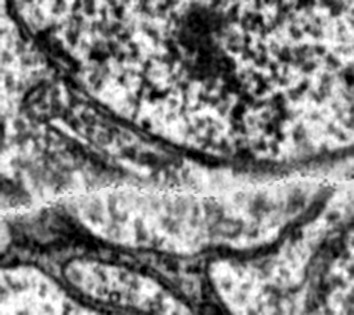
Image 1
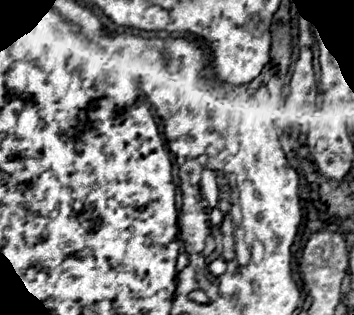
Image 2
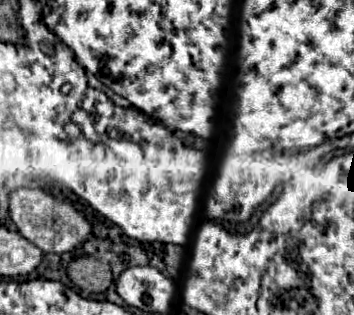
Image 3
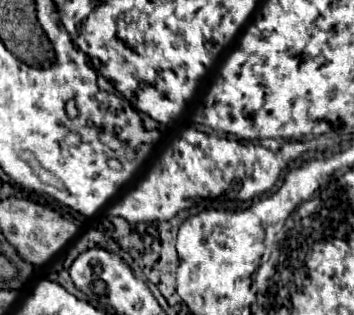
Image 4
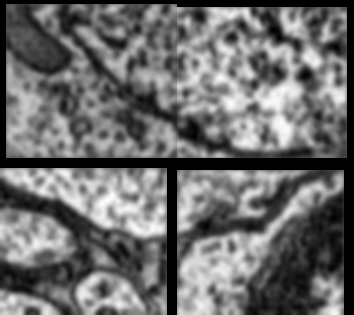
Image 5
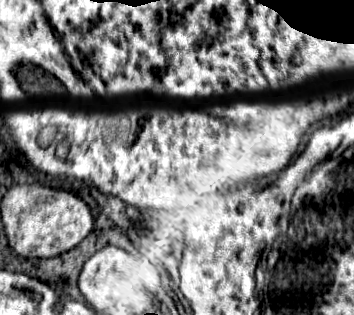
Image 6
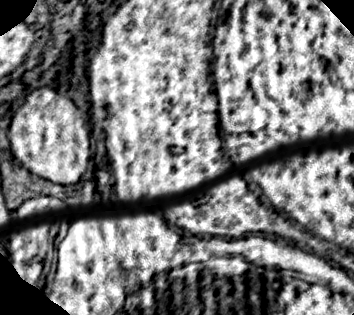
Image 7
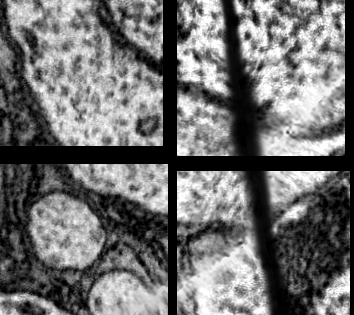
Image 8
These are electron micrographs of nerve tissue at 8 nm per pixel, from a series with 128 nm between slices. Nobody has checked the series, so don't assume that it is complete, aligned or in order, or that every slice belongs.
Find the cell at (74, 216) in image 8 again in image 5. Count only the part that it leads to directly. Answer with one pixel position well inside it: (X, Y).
(23, 237)

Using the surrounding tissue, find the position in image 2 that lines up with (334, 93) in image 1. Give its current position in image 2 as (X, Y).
(37, 60)

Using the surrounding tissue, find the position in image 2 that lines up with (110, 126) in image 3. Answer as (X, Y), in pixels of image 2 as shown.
(201, 239)

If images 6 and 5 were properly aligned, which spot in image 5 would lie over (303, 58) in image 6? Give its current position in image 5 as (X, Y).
(298, 22)

